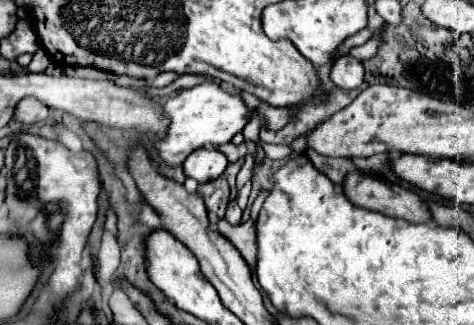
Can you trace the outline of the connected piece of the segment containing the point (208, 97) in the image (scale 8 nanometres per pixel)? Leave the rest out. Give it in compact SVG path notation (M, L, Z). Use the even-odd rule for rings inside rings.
M207 80L189 90L181 90L177 96L165 102L163 110L171 116L169 134L163 140L155 140L153 144L161 158L171 166L183 164L183 160L197 148L231 142L231 138L247 126L253 114L253 108L249 108L239 94L227 92L217 80Z

